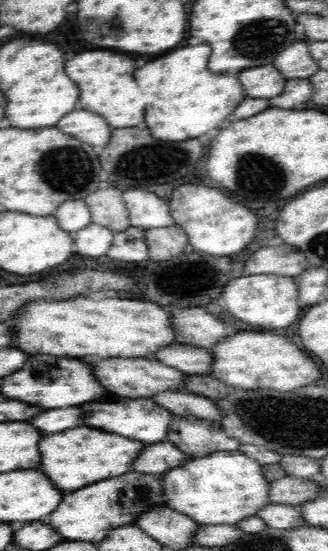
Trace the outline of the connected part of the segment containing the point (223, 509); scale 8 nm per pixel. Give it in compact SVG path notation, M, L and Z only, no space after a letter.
M219 451L204 457L192 458L185 466L169 470L163 478L167 504L181 514L191 516L200 525L235 525L255 516L271 503L269 482L263 475L262 464L239 451Z

